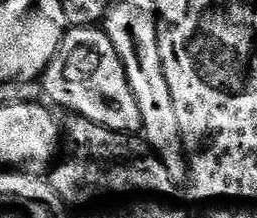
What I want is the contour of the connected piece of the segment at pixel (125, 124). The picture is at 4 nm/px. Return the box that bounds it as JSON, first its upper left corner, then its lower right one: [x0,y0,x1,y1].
[40,25,141,135]

